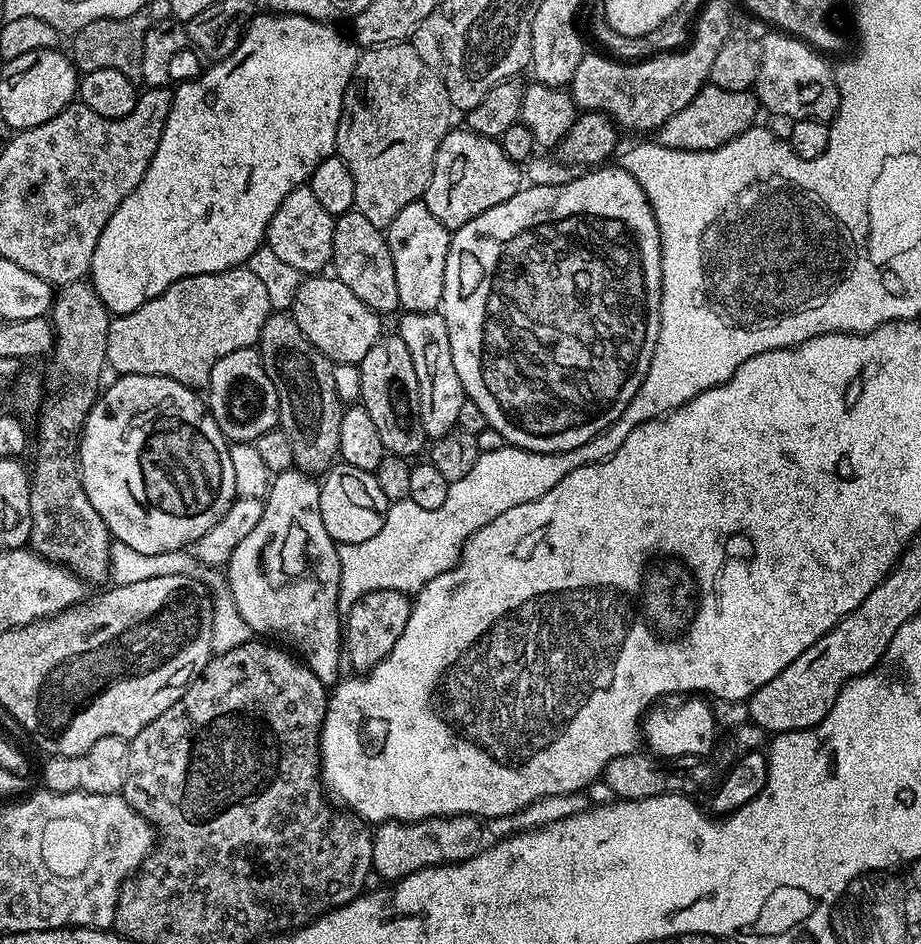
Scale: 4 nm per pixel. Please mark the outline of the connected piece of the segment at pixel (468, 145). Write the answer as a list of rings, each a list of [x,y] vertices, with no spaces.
[[[456,126],[449,130],[438,146],[432,181],[426,186],[422,199],[442,226],[455,230],[520,191],[520,176],[522,180],[521,165],[506,158],[506,150],[502,150],[499,139],[484,137],[465,126]]]

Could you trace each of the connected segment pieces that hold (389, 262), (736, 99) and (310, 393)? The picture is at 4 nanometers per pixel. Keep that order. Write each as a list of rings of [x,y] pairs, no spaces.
[[[355,210],[335,217],[335,222],[331,263],[331,267],[336,268],[335,279],[350,286],[354,298],[362,298],[372,312],[385,314],[397,311],[400,308],[398,278],[394,278],[394,258],[390,254],[387,235]]]
[[[707,83],[674,118],[670,118],[655,133],[655,143],[663,148],[673,148],[683,152],[705,152],[711,148],[722,146],[726,142],[736,140],[757,123],[756,110],[758,101],[751,91],[735,92],[734,90],[720,89],[718,86]]]
[[[280,310],[273,311],[266,326],[262,326],[258,351],[266,374],[270,382],[274,382],[274,390],[278,390],[280,395],[279,427],[286,438],[290,438],[290,450],[294,450],[293,465],[313,478],[319,477],[332,467],[340,450],[338,430],[342,426],[342,401],[334,382],[334,365],[312,345],[310,338],[306,338],[302,330],[298,330],[296,319],[290,314],[284,313],[283,316]]]

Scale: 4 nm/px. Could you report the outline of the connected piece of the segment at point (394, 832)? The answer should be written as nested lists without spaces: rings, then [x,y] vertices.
[[[435,816],[433,820],[417,820],[415,822],[389,822],[386,824],[375,825],[372,833],[372,871],[378,877],[381,876],[381,881],[384,882],[395,882],[406,878],[410,874],[414,874],[418,870],[423,868],[433,868],[439,864],[460,864],[464,860],[474,858],[482,849],[485,847],[486,839],[484,840],[484,832],[480,829],[481,821],[474,816]]]

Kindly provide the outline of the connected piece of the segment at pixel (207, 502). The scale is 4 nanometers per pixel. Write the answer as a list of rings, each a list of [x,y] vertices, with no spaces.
[[[142,374],[117,375],[115,379],[97,395],[80,432],[78,467],[82,490],[86,490],[86,498],[98,510],[102,522],[106,522],[115,543],[131,546],[142,554],[187,549],[217,524],[237,499],[229,441],[214,422],[207,403],[185,384]]]

